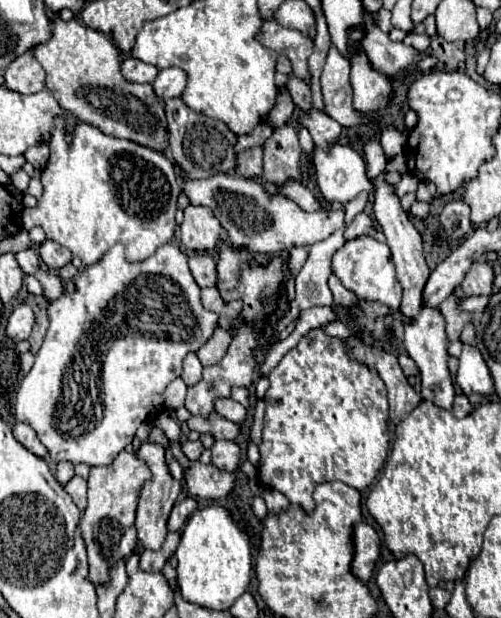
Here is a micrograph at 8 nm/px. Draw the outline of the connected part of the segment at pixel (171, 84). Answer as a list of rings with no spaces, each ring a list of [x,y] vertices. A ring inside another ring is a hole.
[[[171,67],[171,69],[161,69],[157,79],[153,81],[155,85],[155,93],[161,99],[171,99],[171,97],[179,97],[187,85],[187,77],[183,69]]]

